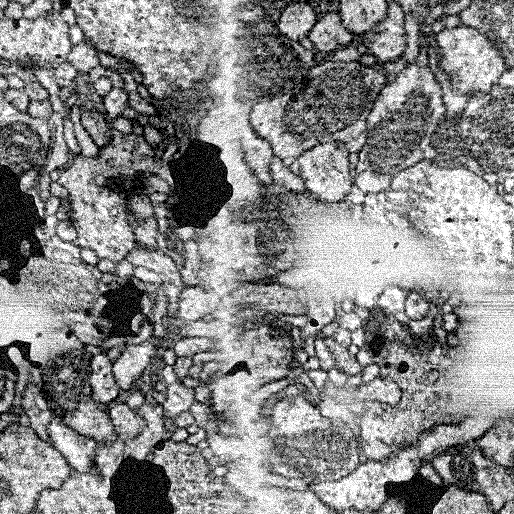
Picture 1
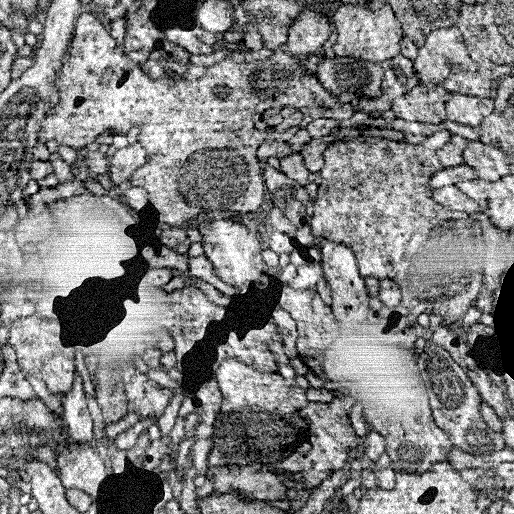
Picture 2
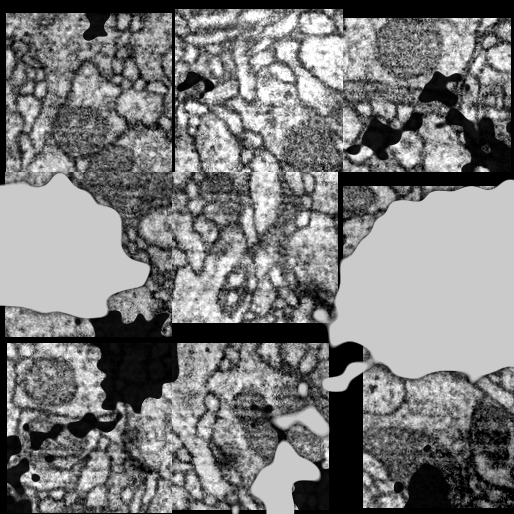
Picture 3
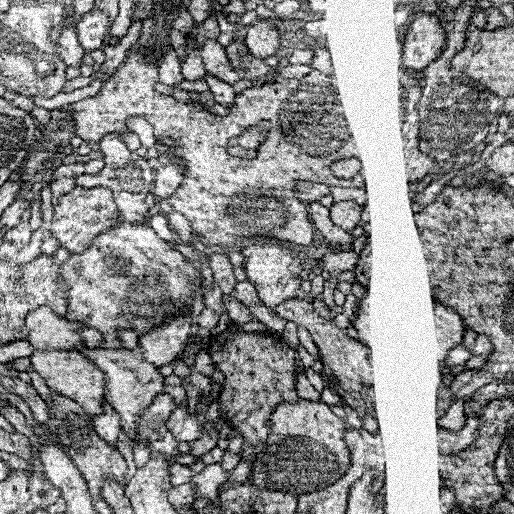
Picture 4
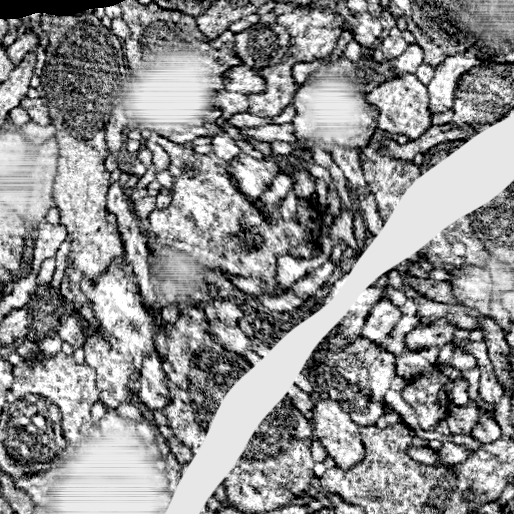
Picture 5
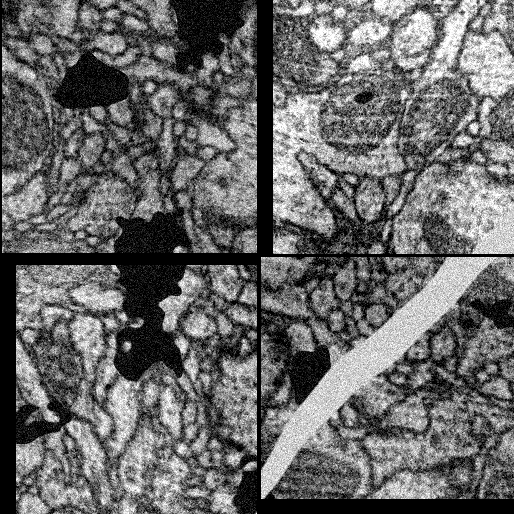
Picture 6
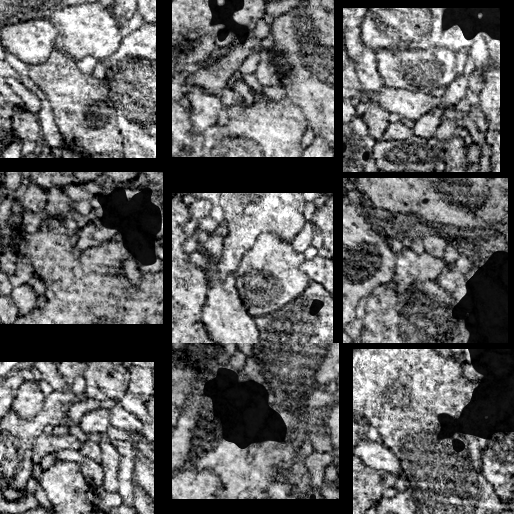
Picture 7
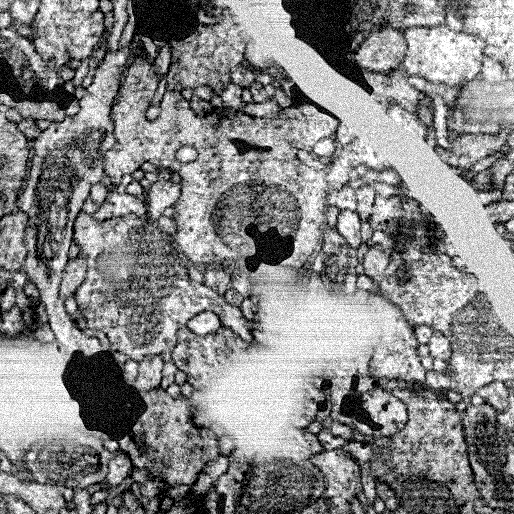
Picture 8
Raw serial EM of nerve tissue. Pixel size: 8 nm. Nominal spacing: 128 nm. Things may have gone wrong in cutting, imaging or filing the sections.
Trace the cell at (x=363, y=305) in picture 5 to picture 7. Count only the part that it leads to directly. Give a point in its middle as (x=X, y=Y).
(x=1, y=400)

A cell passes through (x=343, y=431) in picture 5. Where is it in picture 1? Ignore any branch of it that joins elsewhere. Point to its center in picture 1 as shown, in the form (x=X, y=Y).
(x=255, y=252)

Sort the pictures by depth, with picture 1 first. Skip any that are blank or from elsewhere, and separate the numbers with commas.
1, 6, 4, 2, 8, 3, 7, 5

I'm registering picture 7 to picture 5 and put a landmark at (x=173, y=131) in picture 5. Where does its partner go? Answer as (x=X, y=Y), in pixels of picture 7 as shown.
(x=42, y=223)

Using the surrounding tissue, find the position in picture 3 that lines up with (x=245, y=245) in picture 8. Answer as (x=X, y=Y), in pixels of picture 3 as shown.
(x=399, y=75)

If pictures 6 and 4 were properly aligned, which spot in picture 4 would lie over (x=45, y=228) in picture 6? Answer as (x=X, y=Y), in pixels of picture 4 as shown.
(x=17, y=237)

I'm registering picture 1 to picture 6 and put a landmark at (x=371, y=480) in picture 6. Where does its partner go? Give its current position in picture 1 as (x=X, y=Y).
(x=352, y=455)

